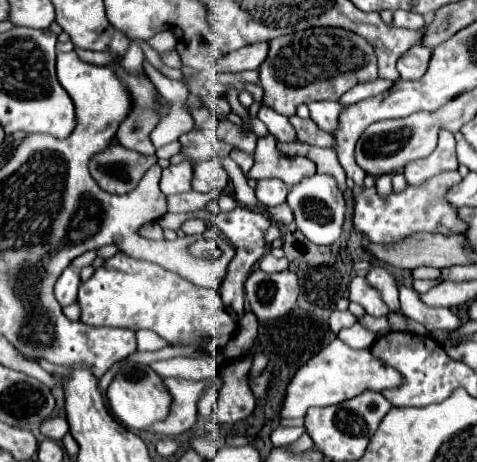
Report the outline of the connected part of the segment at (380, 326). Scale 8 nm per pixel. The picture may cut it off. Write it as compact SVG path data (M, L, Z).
M365 315L363 319L359 319L361 325L365 325L367 329L379 333L379 331L391 331L391 323L387 317L371 317L371 315Z

